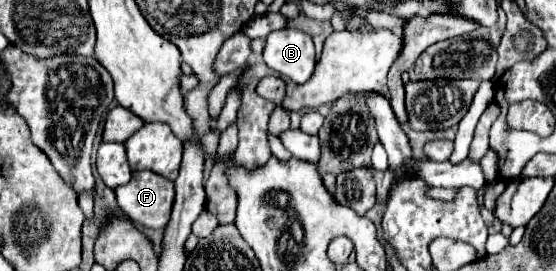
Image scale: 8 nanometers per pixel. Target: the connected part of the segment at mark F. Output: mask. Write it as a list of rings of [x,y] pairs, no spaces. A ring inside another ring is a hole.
[[[136,171],[130,183],[116,189],[116,199],[132,223],[164,229],[174,203],[174,183],[154,171]]]

